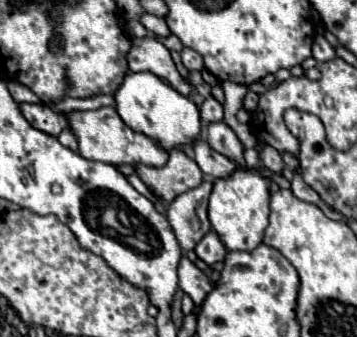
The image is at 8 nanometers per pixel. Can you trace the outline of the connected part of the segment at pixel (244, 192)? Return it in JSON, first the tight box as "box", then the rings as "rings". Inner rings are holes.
{"box":[209,167,271,251],"rings":[[[237,167],[229,179],[213,181],[213,193],[209,197],[209,221],[227,251],[249,251],[261,243],[263,231],[269,223],[269,185],[271,181],[263,179],[259,171],[245,171],[243,167]]]}

